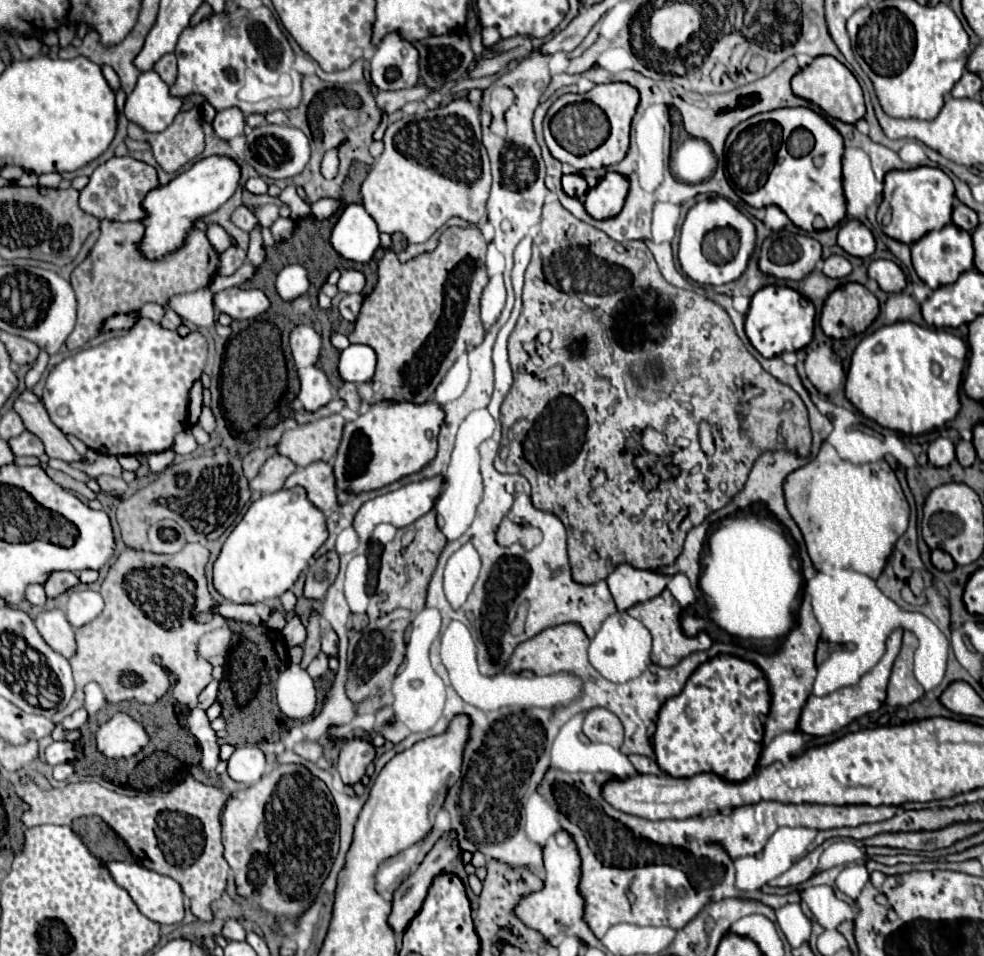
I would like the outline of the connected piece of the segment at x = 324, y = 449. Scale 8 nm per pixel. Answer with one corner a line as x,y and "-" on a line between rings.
341,414
319,418
309,424
299,424
297,428
283,432
277,444
277,454
287,456
297,466
309,466
317,460
329,462
339,448
343,426
345,420

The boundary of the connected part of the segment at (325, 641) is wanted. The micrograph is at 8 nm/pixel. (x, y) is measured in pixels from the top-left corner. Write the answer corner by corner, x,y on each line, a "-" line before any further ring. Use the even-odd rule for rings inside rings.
327,630
323,636
321,636
321,650
327,654
327,656
337,656
337,634
333,630

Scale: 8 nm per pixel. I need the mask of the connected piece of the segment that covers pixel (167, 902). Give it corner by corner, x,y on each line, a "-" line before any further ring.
107,862
107,868
113,876
113,880
129,892
137,908
153,922
157,924
177,924
179,920
179,904
183,900
183,892
179,890
179,884
163,874
157,874
153,870
147,870
139,864
125,864
125,862

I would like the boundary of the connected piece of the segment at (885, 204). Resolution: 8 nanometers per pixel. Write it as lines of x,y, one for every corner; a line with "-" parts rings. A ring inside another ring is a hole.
917,166
911,170
891,170
885,174
883,200
877,210
877,220
889,238
901,240
903,244
913,244
931,230
939,230
951,224
955,188
951,178
941,168
-
885,208
891,212
891,222
885,220

